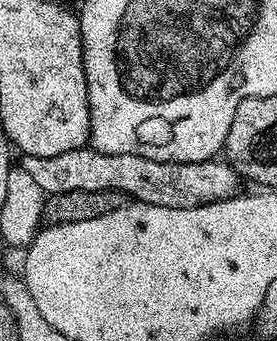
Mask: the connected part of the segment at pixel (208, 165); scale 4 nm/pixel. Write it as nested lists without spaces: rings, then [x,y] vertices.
[[[88,146],[78,148],[77,150],[69,150],[65,154],[53,154],[49,158],[41,158],[40,156],[23,156],[21,162],[22,171],[29,174],[29,178],[33,178],[33,182],[37,182],[37,186],[41,186],[41,190],[45,194],[65,194],[69,190],[93,190],[94,192],[120,192],[125,194],[132,201],[148,204],[149,206],[169,206],[170,208],[196,208],[202,204],[212,204],[218,200],[227,200],[229,197],[236,195],[240,191],[239,183],[241,177],[230,164],[220,162],[218,159],[206,160],[205,162],[157,162],[153,158],[141,158],[137,154],[105,154],[97,152],[94,148]]]

